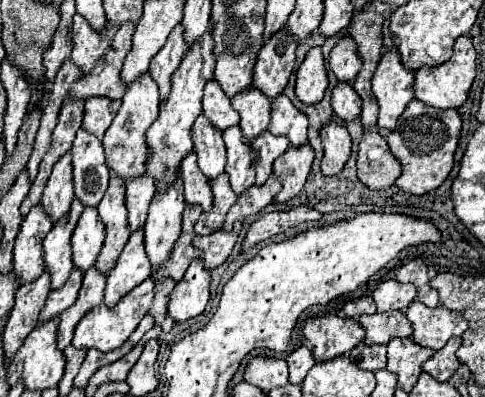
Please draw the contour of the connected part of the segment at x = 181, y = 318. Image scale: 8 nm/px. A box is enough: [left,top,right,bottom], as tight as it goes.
[167,260,211,322]

